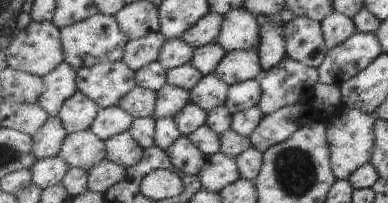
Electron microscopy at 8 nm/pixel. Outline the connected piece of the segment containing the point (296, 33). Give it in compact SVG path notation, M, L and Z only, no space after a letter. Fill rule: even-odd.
M295 17L284 26L288 56L307 66L319 68L328 57L322 22L309 17Z

